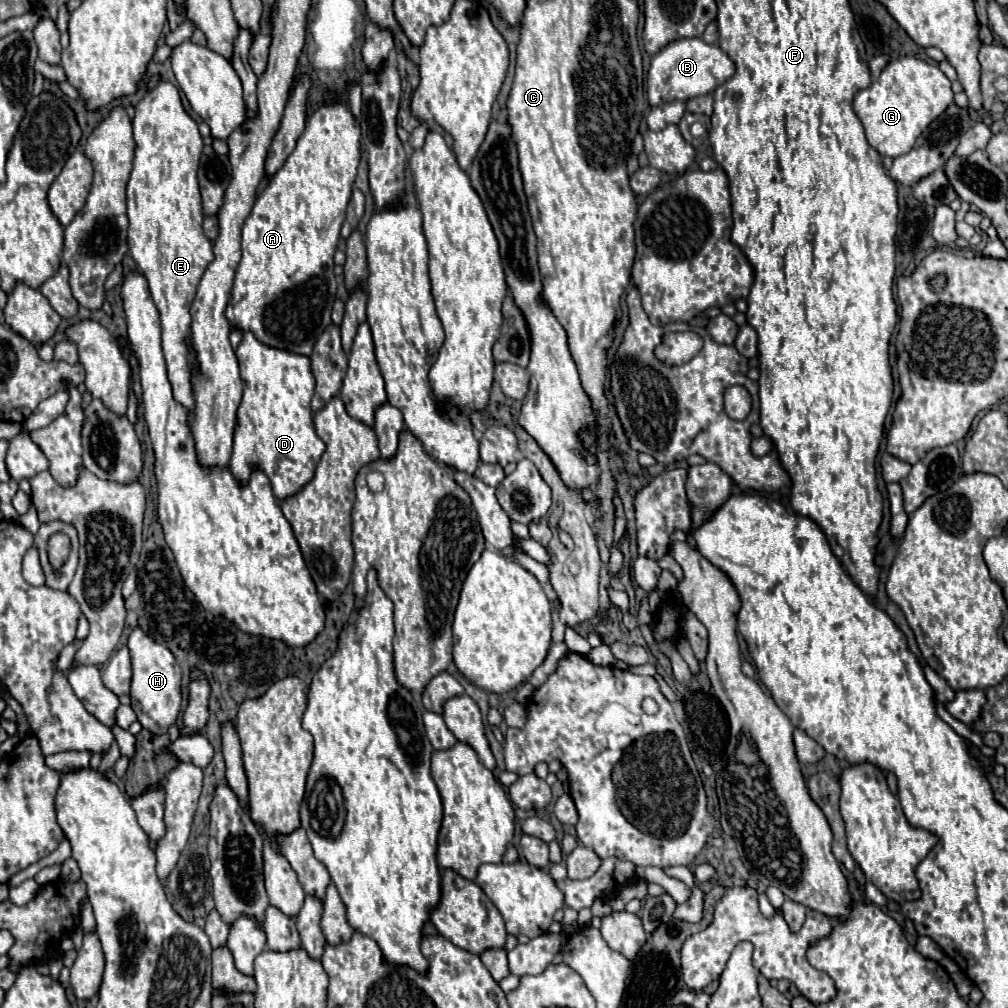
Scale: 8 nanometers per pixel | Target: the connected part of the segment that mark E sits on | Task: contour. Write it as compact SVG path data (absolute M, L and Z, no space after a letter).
M160 82L154 90L148 92L148 96L144 96L138 106L136 106L136 116L132 120L132 128L134 128L134 140L136 140L136 156L134 156L134 168L132 168L132 176L130 176L130 182L128 182L128 218L130 218L130 226L128 226L128 248L130 248L130 254L138 266L138 270L142 272L142 276L146 278L148 282L148 290L150 290L150 296L158 308L158 314L160 314L160 328L162 328L162 350L164 350L164 358L166 358L166 366L168 366L168 380L172 384L172 390L174 390L174 400L180 402L186 410L188 410L188 422L192 424L194 416L194 408L196 408L196 400L194 400L194 390L192 390L192 376L190 376L190 346L188 346L188 338L190 338L190 304L196 296L196 288L198 288L198 282L206 270L206 266L214 260L214 254L212 254L212 242L204 236L204 230L202 230L202 220L204 220L204 214L202 214L202 200L200 200L200 188L198 188L198 178L196 178L196 170L198 170L198 160L200 160L200 154L202 154L202 138L200 138L200 132L198 132L198 124L186 114L184 106L182 106L182 100L180 100L180 92L174 84L170 82Z

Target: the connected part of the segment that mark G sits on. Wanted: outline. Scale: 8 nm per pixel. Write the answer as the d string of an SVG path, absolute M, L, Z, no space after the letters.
M904 56L888 62L880 78L856 94L854 112L864 124L868 144L880 156L896 158L912 150L916 138L952 104L952 98L950 80L936 64Z

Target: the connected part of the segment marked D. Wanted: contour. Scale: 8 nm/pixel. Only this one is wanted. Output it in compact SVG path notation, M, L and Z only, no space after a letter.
M252 332L242 336L236 358L244 382L244 396L238 408L230 472L236 476L238 484L248 484L248 476L260 470L270 478L278 500L290 498L312 480L316 464L326 448L312 422L310 400L316 378L310 370L310 358L264 346Z

